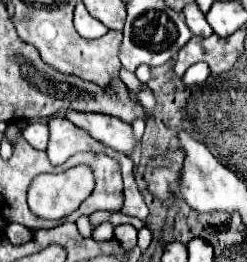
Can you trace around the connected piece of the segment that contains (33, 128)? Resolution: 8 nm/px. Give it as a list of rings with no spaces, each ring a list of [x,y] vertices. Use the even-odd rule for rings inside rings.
[[[32,122],[22,130],[22,134],[30,146],[34,146],[36,150],[46,150],[46,144],[48,144],[48,126],[46,124]]]

